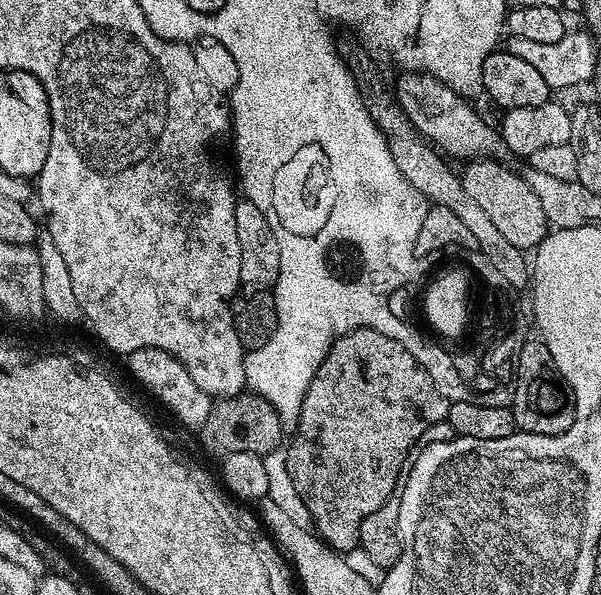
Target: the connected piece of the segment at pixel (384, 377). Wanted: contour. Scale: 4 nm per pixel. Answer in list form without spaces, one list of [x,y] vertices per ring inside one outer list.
[[[357,328],[335,340],[330,349],[326,351],[326,357],[320,362],[320,366],[304,394],[304,402],[300,406],[298,415],[298,425],[292,429],[292,436],[298,439],[298,444],[288,445],[289,443],[287,443],[284,448],[286,469],[288,474],[292,474],[292,486],[296,486],[296,490],[300,490],[300,498],[304,502],[304,506],[308,506],[308,514],[313,518],[314,528],[322,540],[326,541],[329,536],[355,536],[360,540],[360,526],[364,522],[364,518],[372,514],[374,510],[379,510],[380,506],[384,506],[385,500],[392,496],[406,455],[417,445],[421,435],[430,426],[445,421],[450,405],[451,401],[446,400],[444,394],[440,394],[440,390],[436,390],[436,382],[432,382],[432,378],[424,370],[422,364],[416,358],[412,358],[412,354],[408,354],[400,342],[371,328]]]

